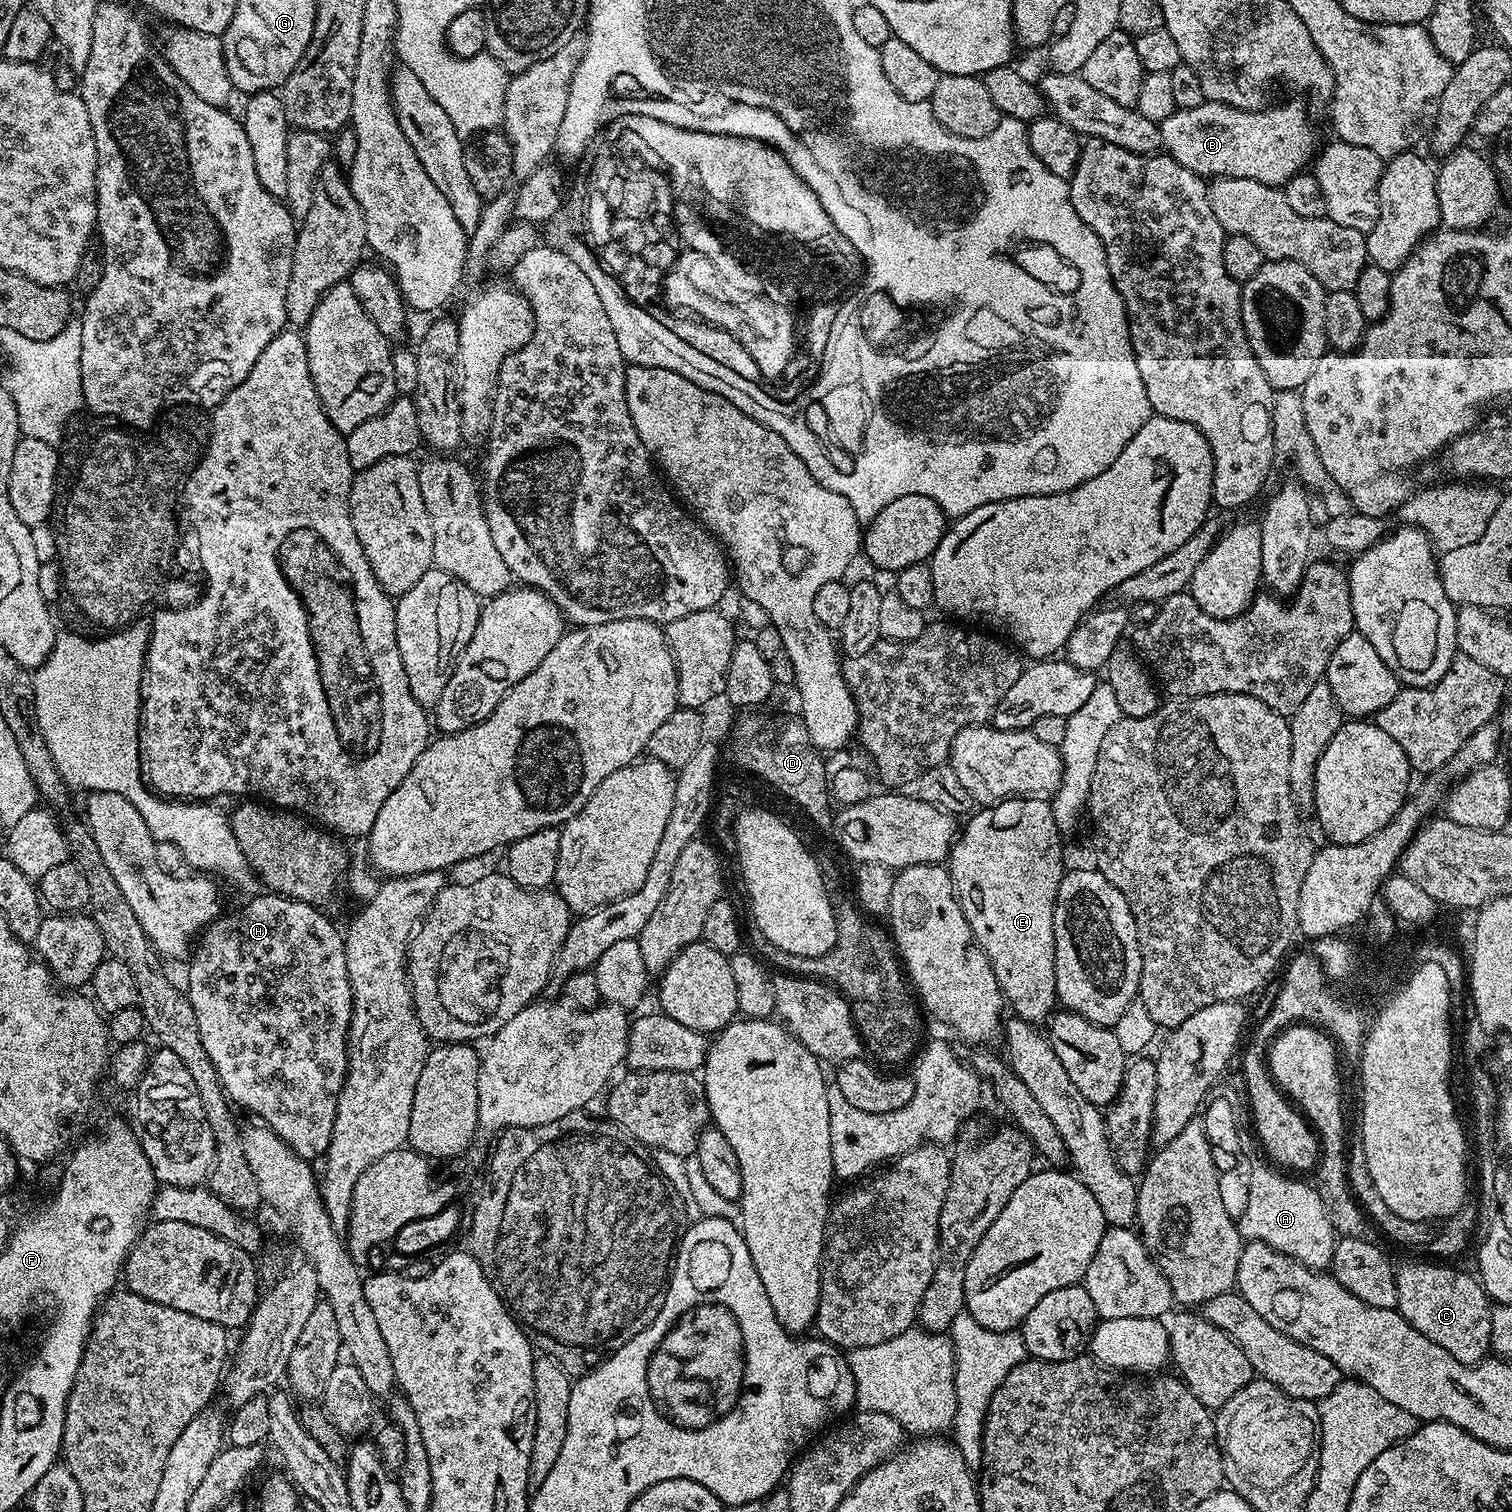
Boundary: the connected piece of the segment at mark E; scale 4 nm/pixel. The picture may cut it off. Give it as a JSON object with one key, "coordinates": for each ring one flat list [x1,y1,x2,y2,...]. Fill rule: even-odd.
{"coordinates":[[1022,796,981,807,967,820,968,825,959,829,946,861,956,900,962,906,962,914,966,914,966,922,970,922,976,943,994,970,994,978,998,978,1007,1007,1029,1023,1039,1025,1047,1021,1058,1004,1054,974,1054,906,1066,865,1064,848,1060,845,1062,833,1058,830,1058,822,1054,822,1054,810,1047,799]]}

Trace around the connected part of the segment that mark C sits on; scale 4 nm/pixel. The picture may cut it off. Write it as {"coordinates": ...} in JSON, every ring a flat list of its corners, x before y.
{"coordinates":[[1406,1264,1396,1271,1396,1309,1420,1334,1446,1350,1455,1361,1475,1367,1491,1351,1493,1305,1479,1279,1448,1266]]}

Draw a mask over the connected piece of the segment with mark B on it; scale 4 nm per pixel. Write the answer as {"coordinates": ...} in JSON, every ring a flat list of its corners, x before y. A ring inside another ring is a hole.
{"coordinates":[[1211,102,1181,108,1158,125,1160,142,1163,151,1173,160,1205,178,1250,178,1282,186,1294,178,1296,172,1309,167,1317,147,1316,136,1308,125,1306,113,1296,108,1268,111,1244,112,1229,104]]}

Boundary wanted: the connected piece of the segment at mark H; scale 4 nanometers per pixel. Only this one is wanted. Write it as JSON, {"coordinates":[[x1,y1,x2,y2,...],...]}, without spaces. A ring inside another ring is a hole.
{"coordinates":[[275,894,254,896,244,903,248,904,242,905,237,912,225,911,204,929,190,956,192,965,188,968,186,995,190,1006,194,1006,194,1018,198,1018,198,1034,202,1034,202,1046,206,1046,210,1062,214,1062,214,1070,218,1070,218,1078,224,1087,225,1096,233,1105,241,1104,246,1111,253,1112,256,1115,253,1117,259,1118,267,1127,273,1128,300,1157,312,1162,315,1161,315,1156,323,1157,330,1146,334,1130,334,1114,338,1110,338,1094,348,1073,348,1027,352,1017,352,987,346,970,344,937,341,929,339,927,336,929,320,913,321,909,317,905]]}

